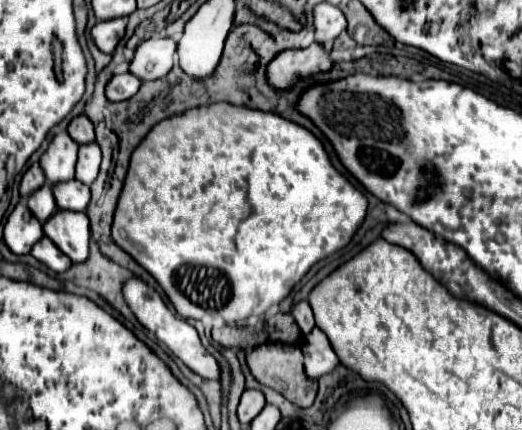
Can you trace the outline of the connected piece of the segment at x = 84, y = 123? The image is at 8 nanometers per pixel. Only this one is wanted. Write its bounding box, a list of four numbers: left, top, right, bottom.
[68,114,94,144]

